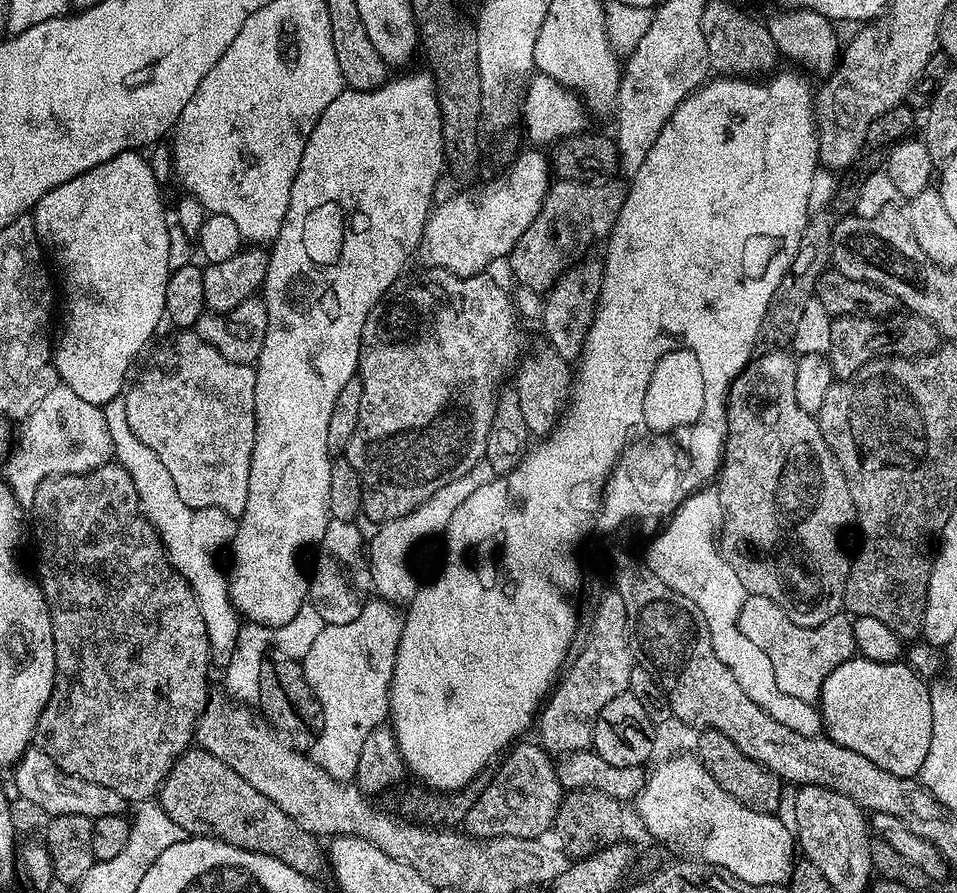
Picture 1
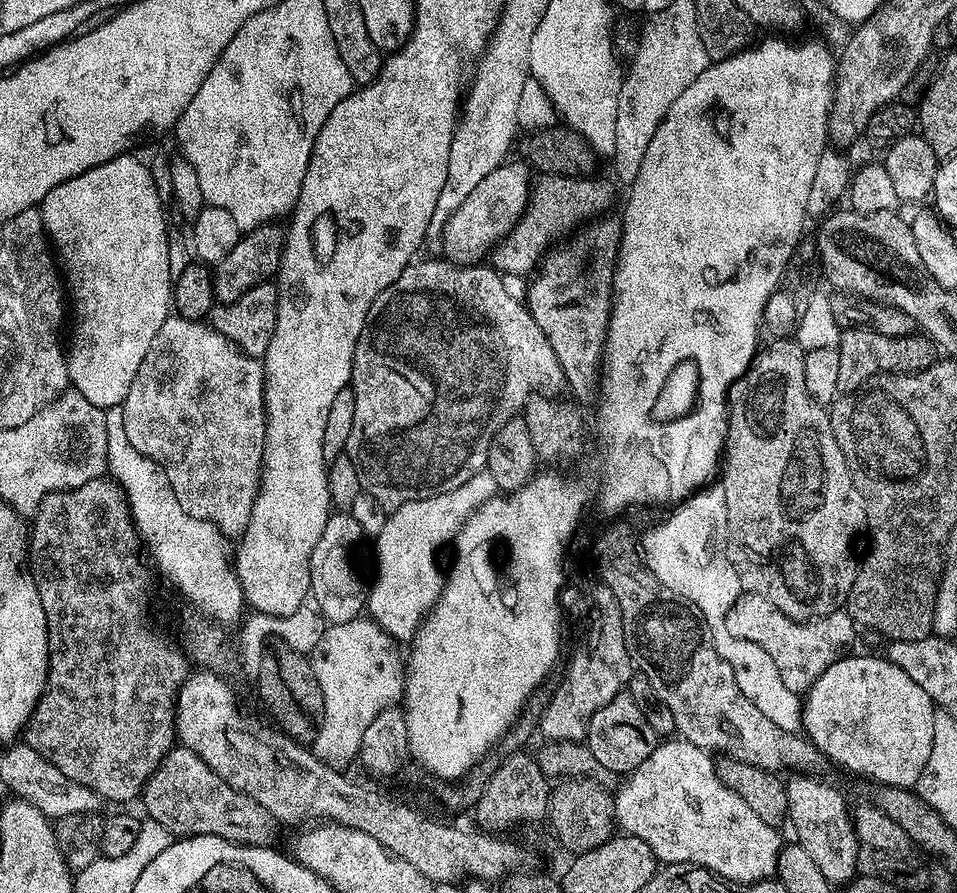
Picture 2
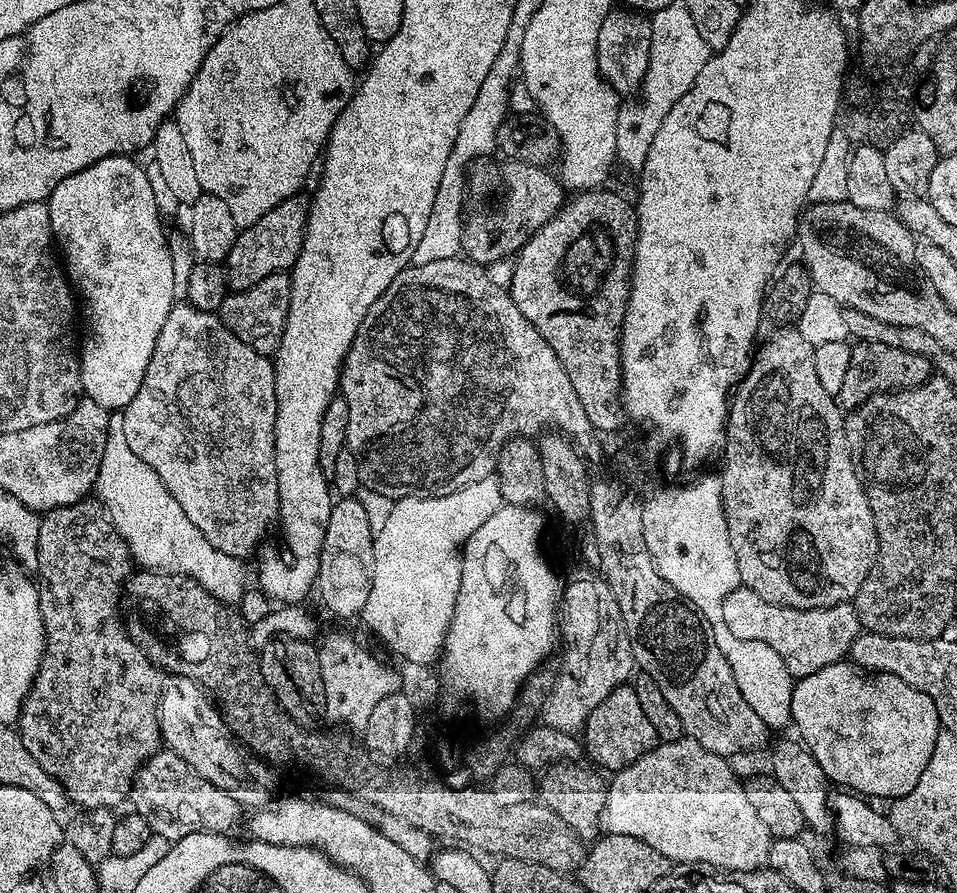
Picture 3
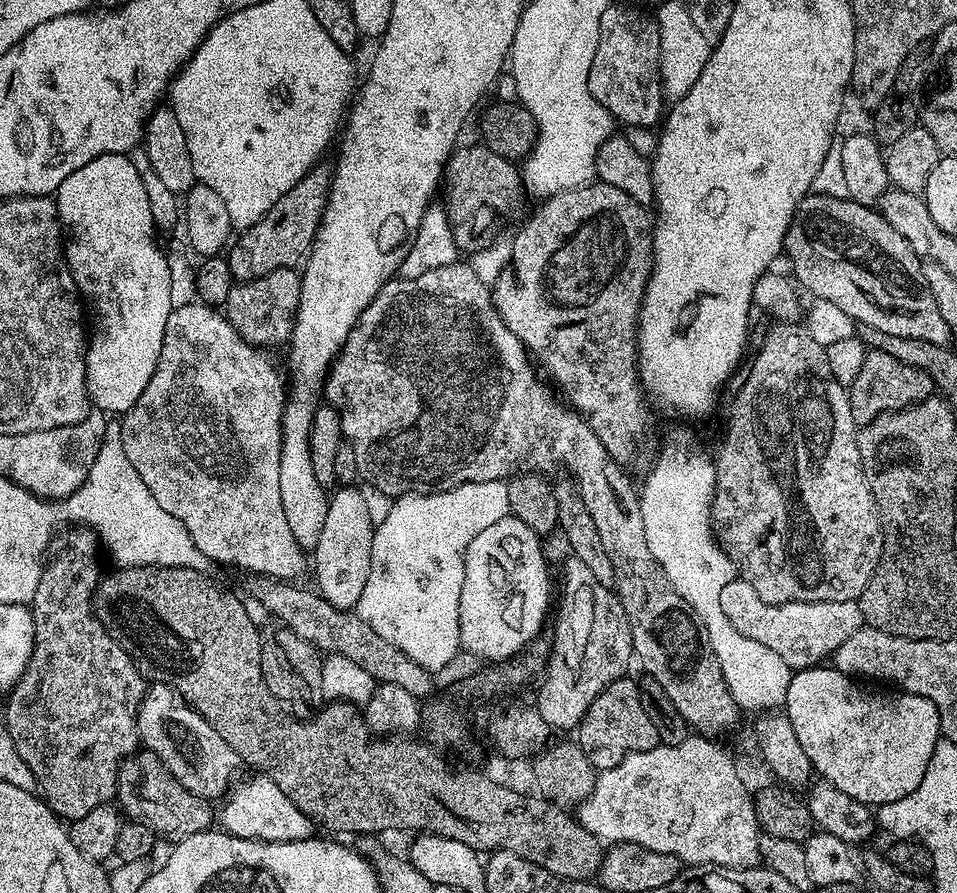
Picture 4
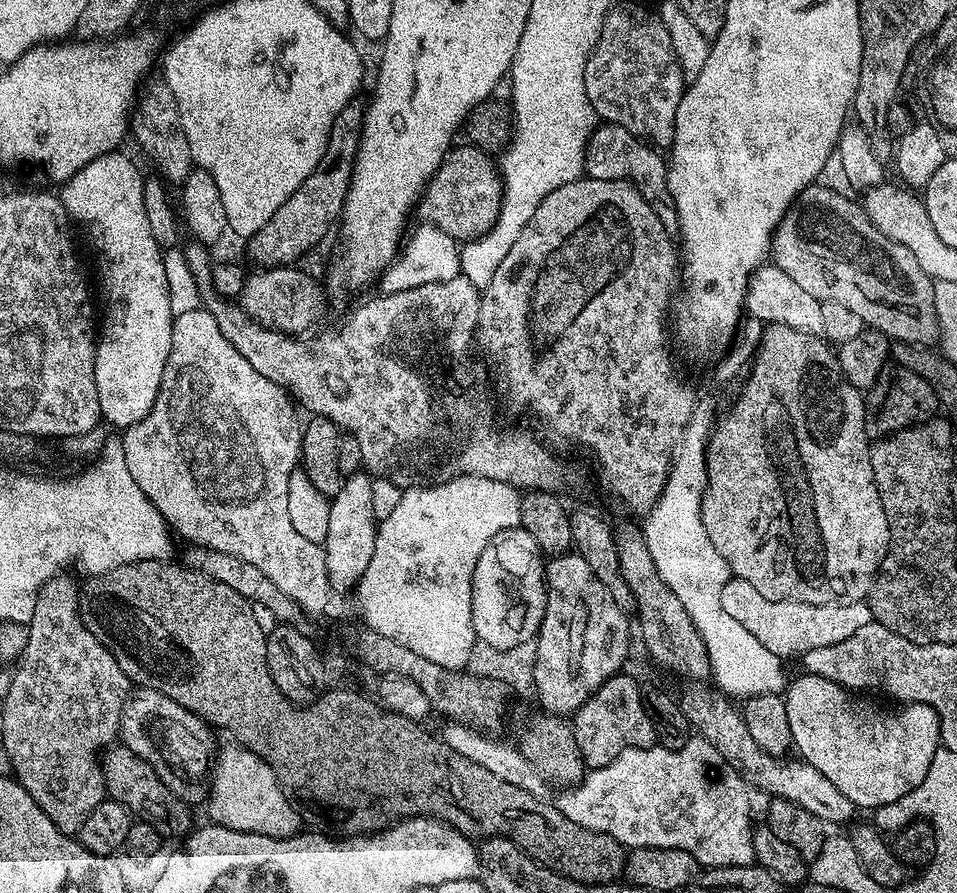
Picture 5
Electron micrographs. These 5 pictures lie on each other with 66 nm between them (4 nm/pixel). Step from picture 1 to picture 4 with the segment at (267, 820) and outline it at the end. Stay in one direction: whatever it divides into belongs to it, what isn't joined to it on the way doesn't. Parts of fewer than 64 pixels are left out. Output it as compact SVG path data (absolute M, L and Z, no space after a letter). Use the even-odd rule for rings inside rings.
M137 750L120 764L116 779L115 799L125 817L144 824L157 837L164 836L171 842L185 840L199 832L207 832L214 824L214 808L202 796L195 796L164 769L158 754Z

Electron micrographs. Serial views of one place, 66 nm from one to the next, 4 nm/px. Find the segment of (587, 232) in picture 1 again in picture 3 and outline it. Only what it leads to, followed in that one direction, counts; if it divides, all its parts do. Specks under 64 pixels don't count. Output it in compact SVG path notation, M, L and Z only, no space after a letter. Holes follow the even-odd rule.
M484 158L471 169L470 188L474 193L488 192L501 184L508 191L508 200L491 212L484 208L481 212L470 215L463 221L461 234L462 252L475 264L489 265L499 260L515 257L528 239L557 212L565 203L566 192L559 179L554 178L540 166L525 166L516 160L501 163L501 168L491 164L491 159Z

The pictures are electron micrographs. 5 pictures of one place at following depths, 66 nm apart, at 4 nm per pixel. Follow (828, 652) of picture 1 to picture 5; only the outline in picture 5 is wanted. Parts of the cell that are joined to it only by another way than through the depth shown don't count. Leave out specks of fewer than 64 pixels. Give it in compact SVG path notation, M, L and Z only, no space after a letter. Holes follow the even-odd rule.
M735 578L723 587L721 602L722 610L726 610L738 626L746 626L746 630L750 630L750 634L770 650L770 654L781 658L802 658L810 650L818 650L818 646L834 646L834 642L842 642L842 638L850 638L850 634L862 630L862 626L873 623L872 612L864 600L849 604L778 602L762 598L750 582Z

